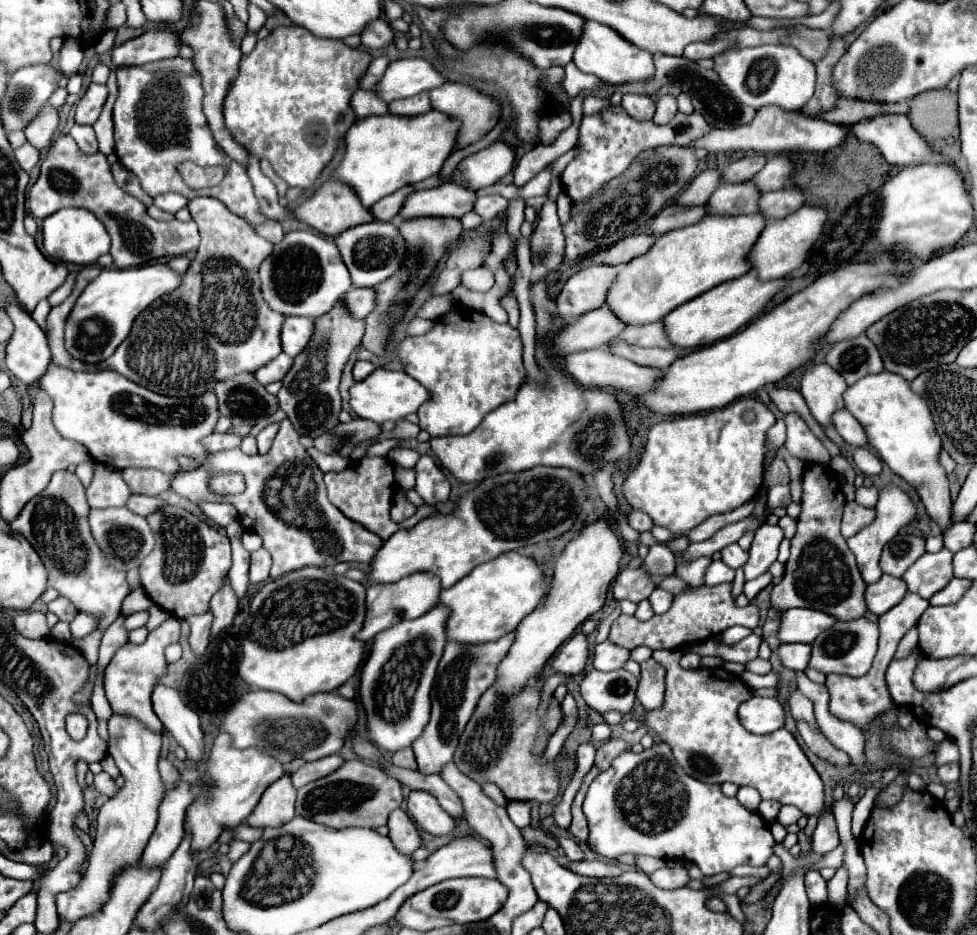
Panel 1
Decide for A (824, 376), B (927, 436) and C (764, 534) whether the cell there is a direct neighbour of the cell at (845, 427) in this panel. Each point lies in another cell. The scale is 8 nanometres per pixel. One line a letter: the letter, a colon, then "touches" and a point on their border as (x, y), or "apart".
A: touches (834, 413)
B: touches (859, 424)
C: apart

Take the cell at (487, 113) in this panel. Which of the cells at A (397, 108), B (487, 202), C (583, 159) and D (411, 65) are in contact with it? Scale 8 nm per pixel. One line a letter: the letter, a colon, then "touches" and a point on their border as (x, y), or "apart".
A: touches (430, 100)
B: apart
C: apart
D: touches (437, 86)

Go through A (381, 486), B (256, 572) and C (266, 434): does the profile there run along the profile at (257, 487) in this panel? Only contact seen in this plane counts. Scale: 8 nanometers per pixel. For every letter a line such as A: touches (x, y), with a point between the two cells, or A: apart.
A: touches (345, 514)
B: touches (271, 559)
C: touches (272, 442)

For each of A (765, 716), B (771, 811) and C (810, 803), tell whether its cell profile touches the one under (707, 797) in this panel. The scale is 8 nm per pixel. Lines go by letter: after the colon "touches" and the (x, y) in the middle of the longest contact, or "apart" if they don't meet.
A: apart
B: touches (763, 817)
C: touches (683, 767)

